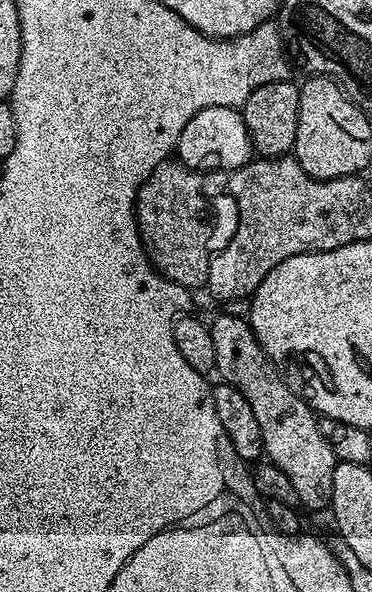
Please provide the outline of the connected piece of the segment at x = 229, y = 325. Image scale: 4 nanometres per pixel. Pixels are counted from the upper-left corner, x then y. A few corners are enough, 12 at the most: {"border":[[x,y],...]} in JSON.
{"border":[[244,318],[209,327],[216,374],[255,409],[264,454],[305,507],[333,502],[318,416]]}

